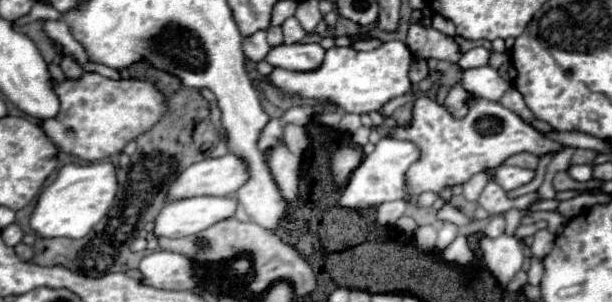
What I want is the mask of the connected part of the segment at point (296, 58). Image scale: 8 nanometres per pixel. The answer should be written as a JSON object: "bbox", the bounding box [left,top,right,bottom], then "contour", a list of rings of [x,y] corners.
{"bbox":[265,43,325,71],"contour":[[[295,43],[273,47],[265,59],[271,65],[289,71],[315,71],[321,67],[323,57],[325,49],[319,43]]]}

